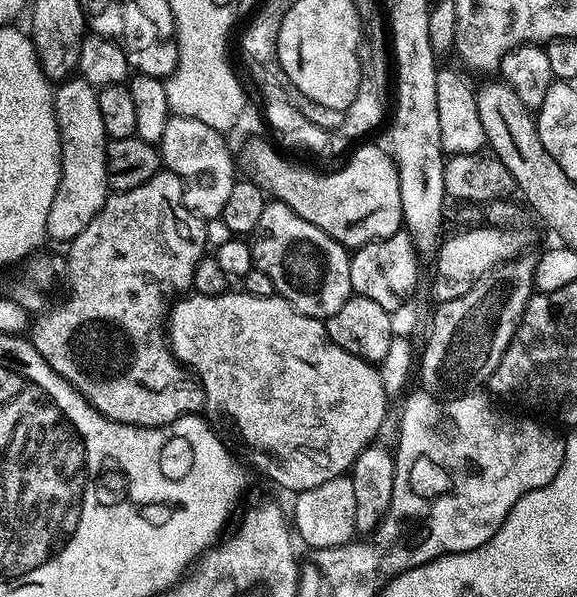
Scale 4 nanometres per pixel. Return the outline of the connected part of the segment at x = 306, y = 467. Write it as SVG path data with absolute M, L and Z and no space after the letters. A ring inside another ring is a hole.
M226 290L224 295L186 294L178 298L167 311L167 338L174 357L182 367L188 369L205 390L204 410L210 416L229 415L231 422L237 426L237 435L249 447L257 452L253 455L253 463L269 479L274 479L285 491L296 493L315 489L315 485L323 485L335 477L346 474L352 468L355 457L374 442L373 439L381 431L385 423L385 414L389 411L391 396L385 390L381 380L381 372L372 363L353 355L347 349L335 345L327 333L324 322L320 319L311 319L308 315L299 313L286 299L274 294L271 297L255 297L245 294L244 290Z

